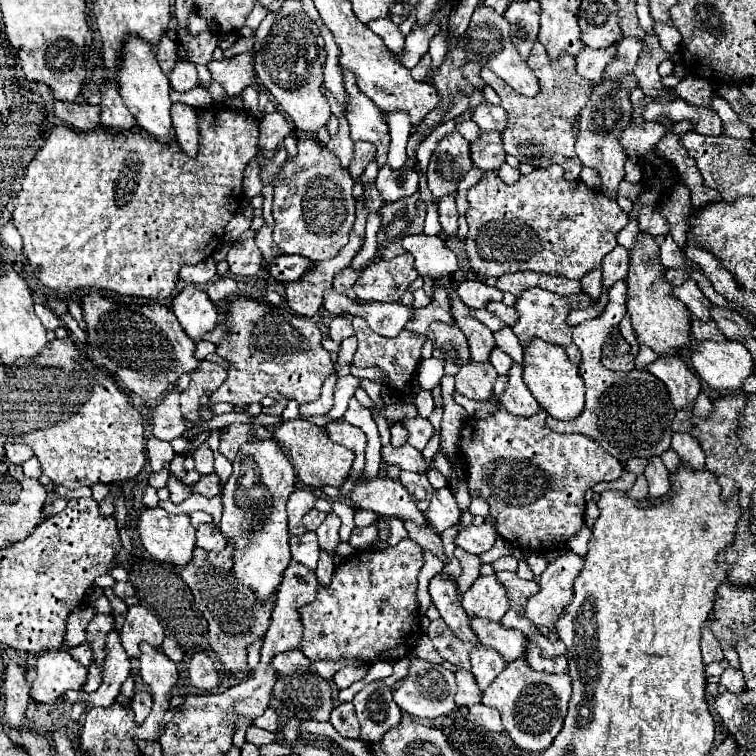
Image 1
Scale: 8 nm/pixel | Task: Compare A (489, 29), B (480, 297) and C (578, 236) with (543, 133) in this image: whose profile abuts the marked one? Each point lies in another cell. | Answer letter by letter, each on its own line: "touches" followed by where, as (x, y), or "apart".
A: touches (515, 89)
B: apart
C: touches (562, 171)

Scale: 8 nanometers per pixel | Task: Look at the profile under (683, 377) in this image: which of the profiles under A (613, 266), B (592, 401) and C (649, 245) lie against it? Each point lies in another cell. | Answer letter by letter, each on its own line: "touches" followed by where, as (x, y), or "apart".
A: apart
B: touches (665, 387)
C: touches (667, 352)

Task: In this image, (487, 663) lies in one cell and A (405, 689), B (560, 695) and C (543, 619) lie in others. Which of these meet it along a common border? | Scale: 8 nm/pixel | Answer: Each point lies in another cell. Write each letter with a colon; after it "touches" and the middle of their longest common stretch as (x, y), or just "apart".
A: apart
B: touches (495, 678)
C: apart

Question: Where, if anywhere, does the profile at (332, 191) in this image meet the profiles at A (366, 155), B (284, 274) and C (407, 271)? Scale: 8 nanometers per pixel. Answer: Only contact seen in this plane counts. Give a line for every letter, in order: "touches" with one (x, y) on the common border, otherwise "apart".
A: touches (351, 175)
B: touches (299, 255)
C: apart

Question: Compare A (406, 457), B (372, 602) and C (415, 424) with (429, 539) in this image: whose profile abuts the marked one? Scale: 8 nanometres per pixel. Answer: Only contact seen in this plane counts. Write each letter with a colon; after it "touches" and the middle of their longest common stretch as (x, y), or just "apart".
A: apart
B: touches (416, 543)
C: apart

